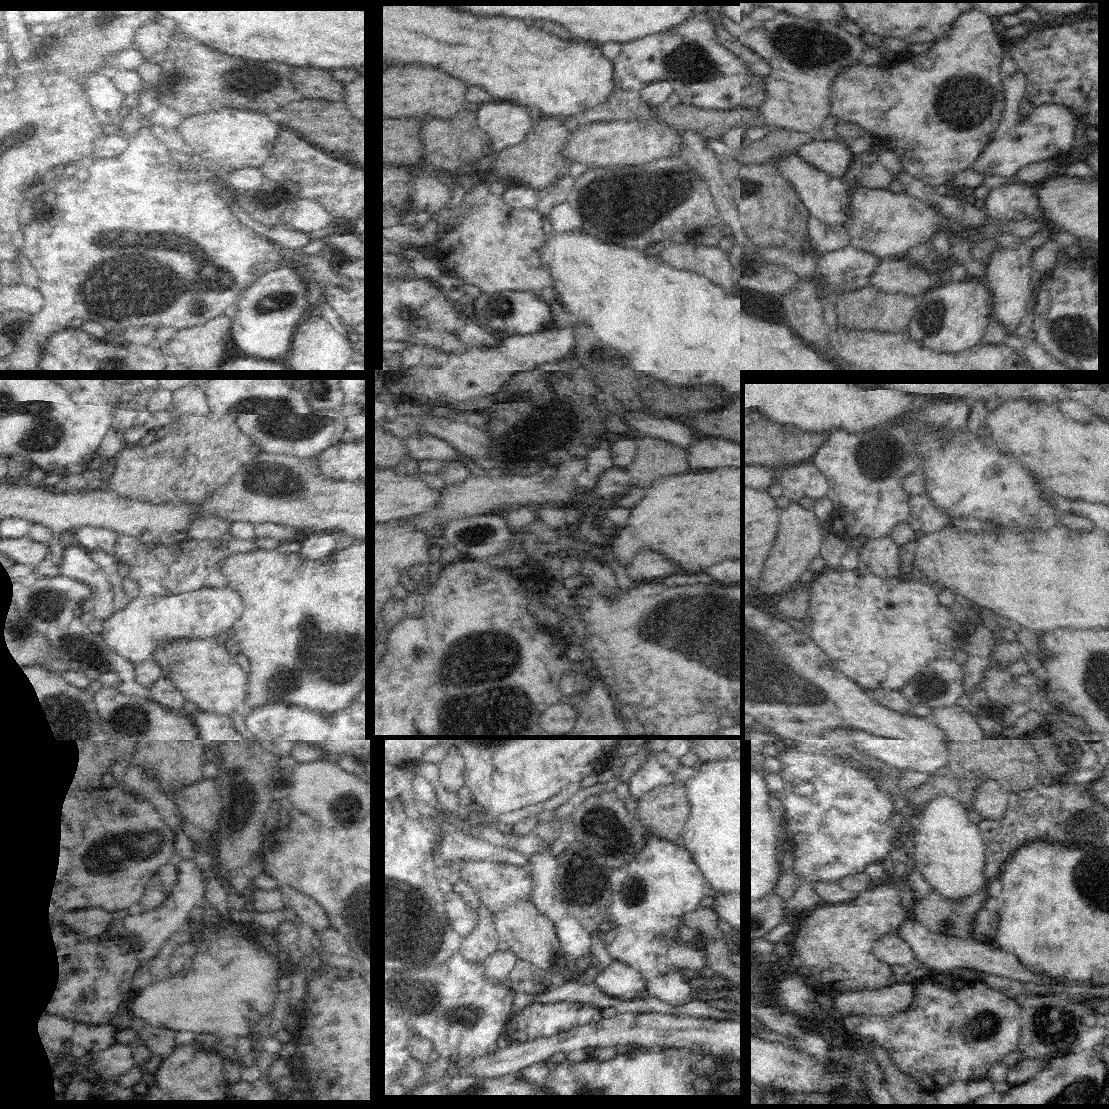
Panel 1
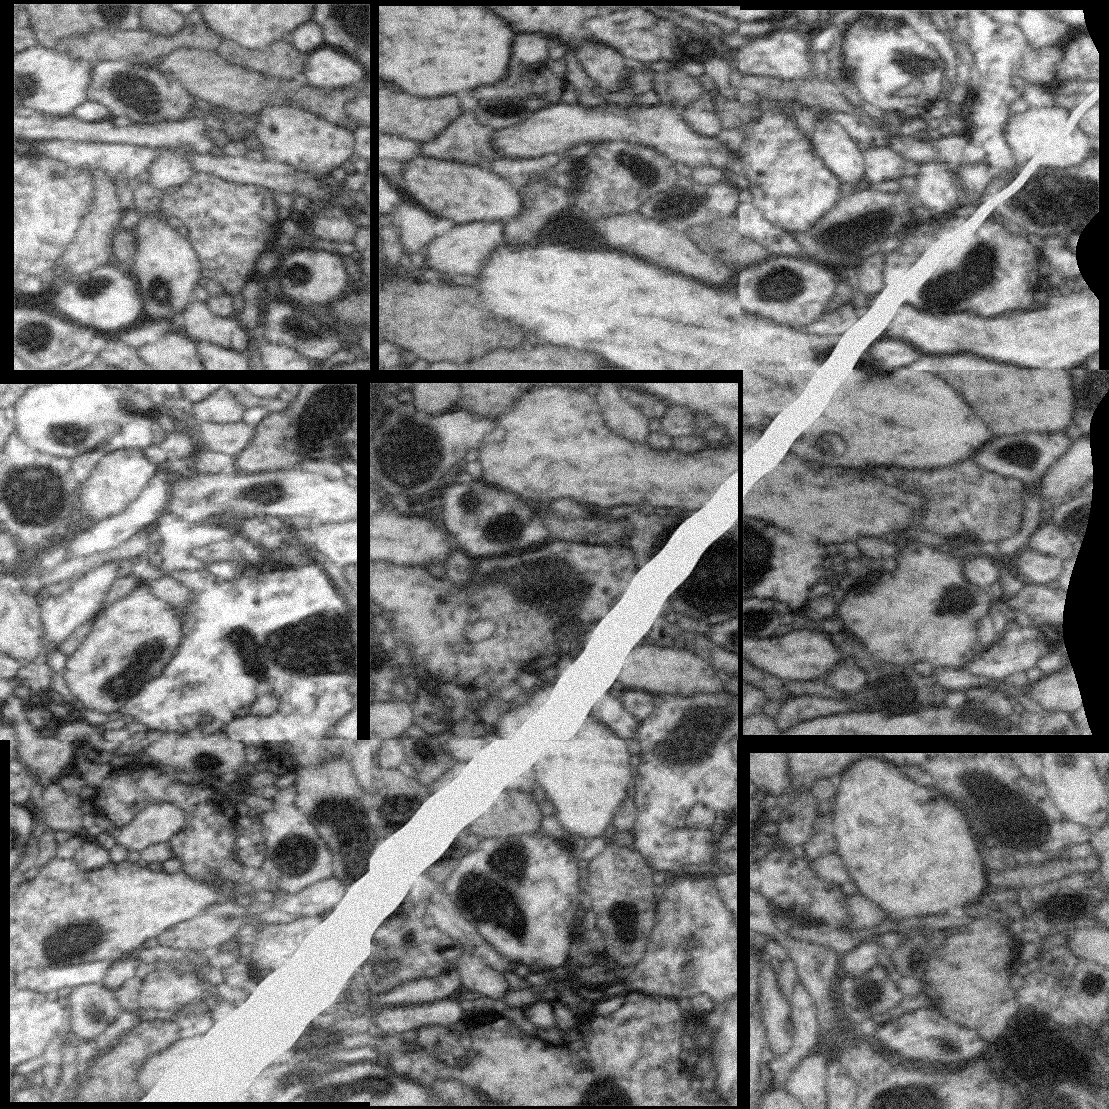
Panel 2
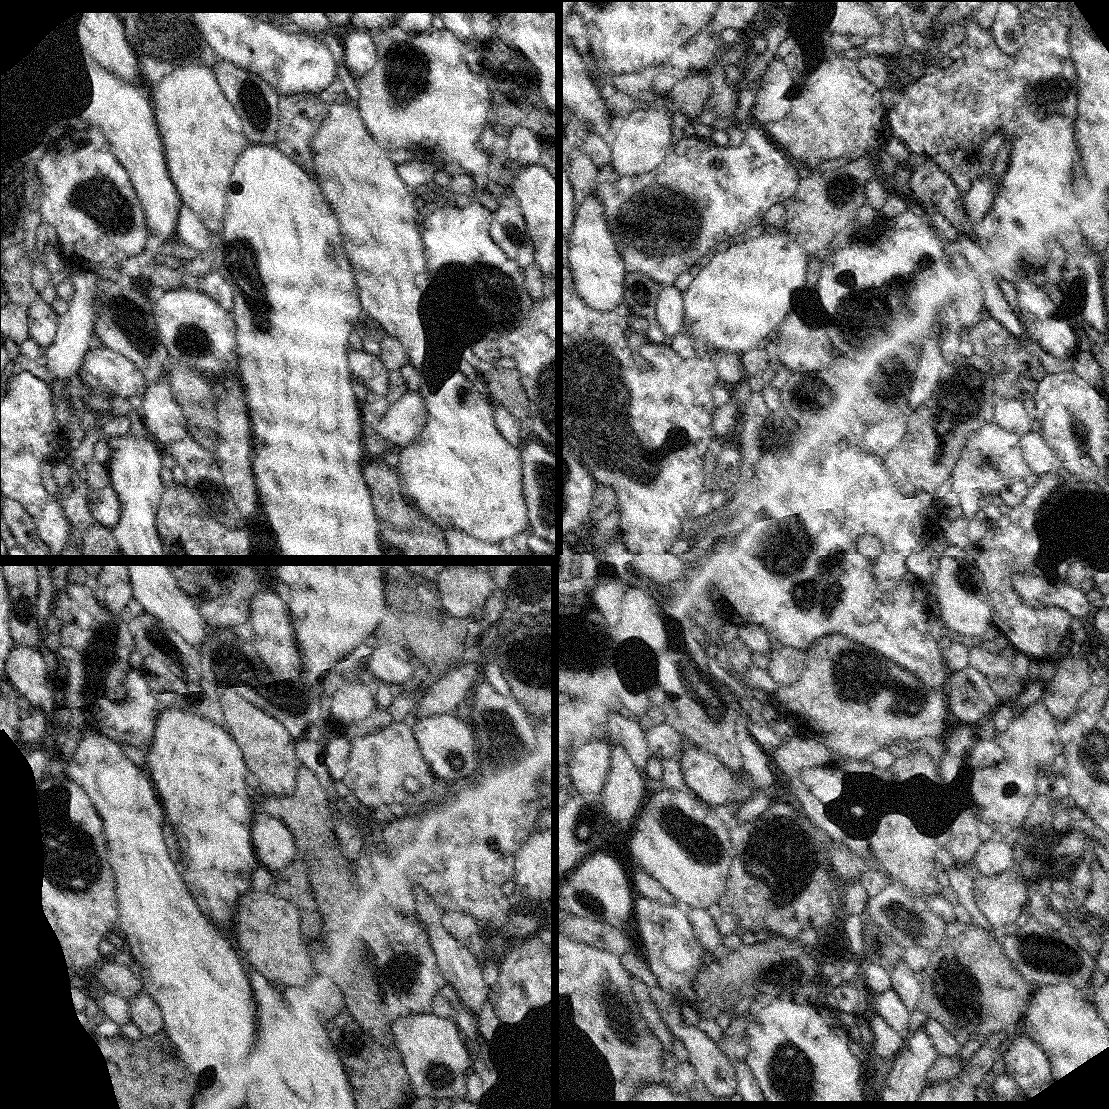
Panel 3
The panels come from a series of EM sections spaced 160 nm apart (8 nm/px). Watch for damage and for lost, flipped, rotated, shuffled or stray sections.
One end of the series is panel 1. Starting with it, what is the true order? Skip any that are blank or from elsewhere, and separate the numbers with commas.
1, 3, 2

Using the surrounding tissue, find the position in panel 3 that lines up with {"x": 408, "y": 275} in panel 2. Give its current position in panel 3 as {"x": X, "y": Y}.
{"x": 407, "y": 677}

